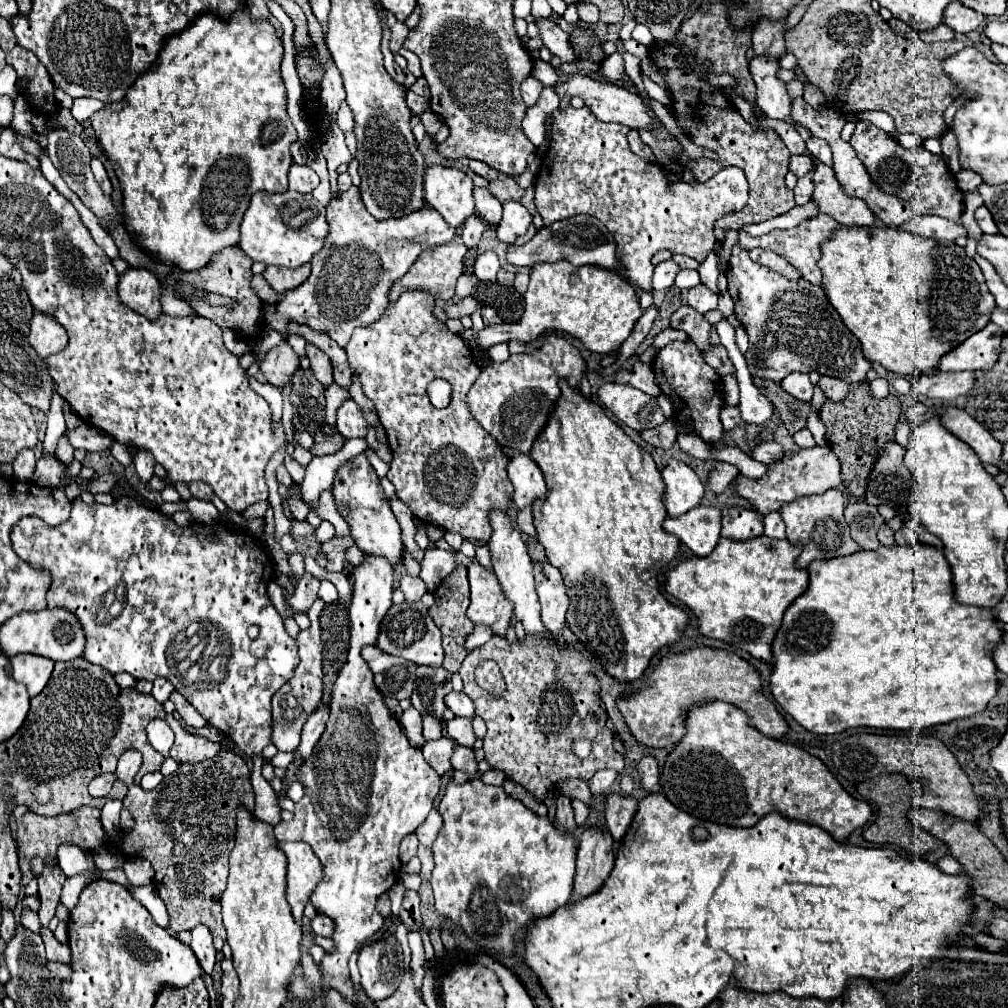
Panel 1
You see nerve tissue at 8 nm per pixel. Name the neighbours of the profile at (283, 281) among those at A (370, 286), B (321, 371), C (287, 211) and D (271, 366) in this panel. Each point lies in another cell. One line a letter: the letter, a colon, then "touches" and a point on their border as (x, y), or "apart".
A: touches (301, 283)
B: apart
C: touches (287, 266)
D: apart

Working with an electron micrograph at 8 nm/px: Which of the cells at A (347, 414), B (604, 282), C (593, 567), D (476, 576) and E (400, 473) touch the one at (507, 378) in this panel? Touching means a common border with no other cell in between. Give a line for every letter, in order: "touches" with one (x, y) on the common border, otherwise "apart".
A: apart
B: touches (546, 330)
C: touches (553, 409)
D: apart
E: touches (475, 419)

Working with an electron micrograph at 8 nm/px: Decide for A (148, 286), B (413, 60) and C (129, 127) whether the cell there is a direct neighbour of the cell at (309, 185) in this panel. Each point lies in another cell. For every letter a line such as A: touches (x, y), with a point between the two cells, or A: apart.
A: apart
B: apart
C: touches (287, 177)

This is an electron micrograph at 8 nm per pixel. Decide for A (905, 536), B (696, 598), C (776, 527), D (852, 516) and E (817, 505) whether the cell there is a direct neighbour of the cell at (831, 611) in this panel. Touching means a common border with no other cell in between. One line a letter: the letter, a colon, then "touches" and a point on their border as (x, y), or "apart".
A: touches (908, 544)
B: touches (785, 611)
C: apart
D: touches (871, 549)
E: touches (832, 558)

